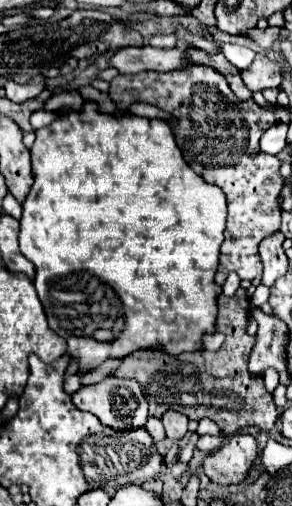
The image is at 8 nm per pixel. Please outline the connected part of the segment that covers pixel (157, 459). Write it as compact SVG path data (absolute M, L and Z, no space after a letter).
M151 452L148 459L142 462L132 473L121 476L121 487L131 484L140 485L155 478L163 469L163 456L158 452Z

